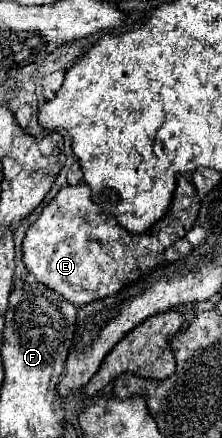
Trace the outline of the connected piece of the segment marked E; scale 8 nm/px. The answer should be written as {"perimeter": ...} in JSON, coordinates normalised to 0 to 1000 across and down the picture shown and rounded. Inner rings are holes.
{"perimeter":[[[833,402],[797,406],[797,434],[752,493],[626,539],[554,525],[500,489],[455,484],[455,475],[410,461],[392,420],[302,425],[194,475],[185,493],[122,525],[104,548],[104,603],[185,648],[275,671],[320,694],[383,699],[527,671],[626,630],[725,607],[734,575],[869,521],[887,489],[896,452]]]}

